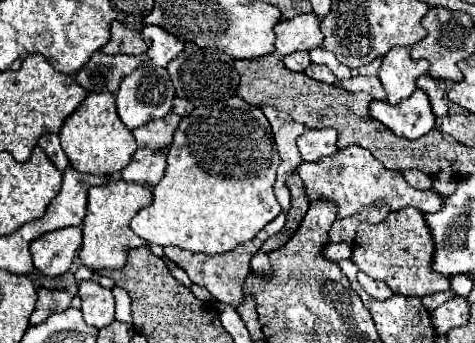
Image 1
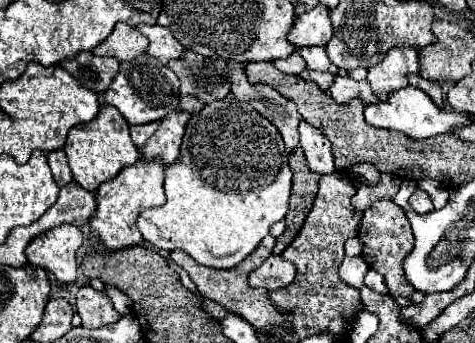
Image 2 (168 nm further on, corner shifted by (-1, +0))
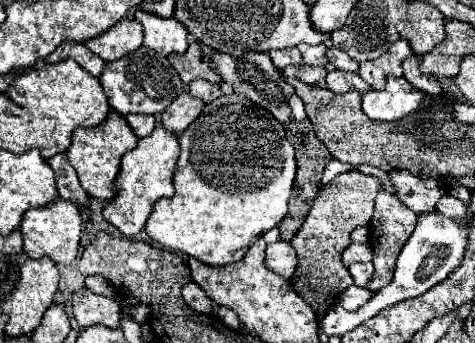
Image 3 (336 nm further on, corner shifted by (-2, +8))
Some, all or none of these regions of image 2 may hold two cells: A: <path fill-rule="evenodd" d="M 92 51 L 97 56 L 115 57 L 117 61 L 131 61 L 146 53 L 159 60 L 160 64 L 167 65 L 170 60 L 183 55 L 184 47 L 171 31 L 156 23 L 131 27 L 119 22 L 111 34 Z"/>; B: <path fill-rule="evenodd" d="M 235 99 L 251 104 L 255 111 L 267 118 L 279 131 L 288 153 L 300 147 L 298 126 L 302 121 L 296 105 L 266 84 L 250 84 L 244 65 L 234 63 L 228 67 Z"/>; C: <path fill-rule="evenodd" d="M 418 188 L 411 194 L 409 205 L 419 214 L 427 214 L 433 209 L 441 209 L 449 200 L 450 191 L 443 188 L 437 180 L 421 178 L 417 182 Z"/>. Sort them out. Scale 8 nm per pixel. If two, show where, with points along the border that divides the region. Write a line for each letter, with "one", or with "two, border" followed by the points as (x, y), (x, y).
A: two, border (136, 27), (147, 41), (146, 52)
B: one
C: two, border (418, 187), (429, 196), (429, 200), (434, 208)

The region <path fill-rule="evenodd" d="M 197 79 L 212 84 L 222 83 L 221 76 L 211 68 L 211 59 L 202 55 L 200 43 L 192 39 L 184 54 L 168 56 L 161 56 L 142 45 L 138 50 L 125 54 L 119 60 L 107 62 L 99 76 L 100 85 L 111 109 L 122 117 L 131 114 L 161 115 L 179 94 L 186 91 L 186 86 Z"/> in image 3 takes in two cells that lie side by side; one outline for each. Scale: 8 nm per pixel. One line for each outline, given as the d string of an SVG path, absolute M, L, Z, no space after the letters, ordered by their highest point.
M195 40L189 41L188 49L184 54L169 54L167 58L186 86L197 79L212 84L222 83L221 76L211 68L211 59L202 55L200 43Z
M144 45L119 60L107 62L99 82L111 109L122 117L131 114L159 116L179 94L186 91L186 85L180 80L167 56L161 56Z

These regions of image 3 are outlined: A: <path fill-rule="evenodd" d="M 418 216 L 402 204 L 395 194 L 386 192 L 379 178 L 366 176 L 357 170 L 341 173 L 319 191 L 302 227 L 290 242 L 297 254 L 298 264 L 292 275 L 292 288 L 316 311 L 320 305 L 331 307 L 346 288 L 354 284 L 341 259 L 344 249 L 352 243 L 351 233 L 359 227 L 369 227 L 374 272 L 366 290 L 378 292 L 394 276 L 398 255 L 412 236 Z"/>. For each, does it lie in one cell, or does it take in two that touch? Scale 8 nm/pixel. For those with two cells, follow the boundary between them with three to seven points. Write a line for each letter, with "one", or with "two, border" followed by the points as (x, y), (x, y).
A: two, border (383, 189), (375, 196), (373, 211), (368, 223), (369, 226)

